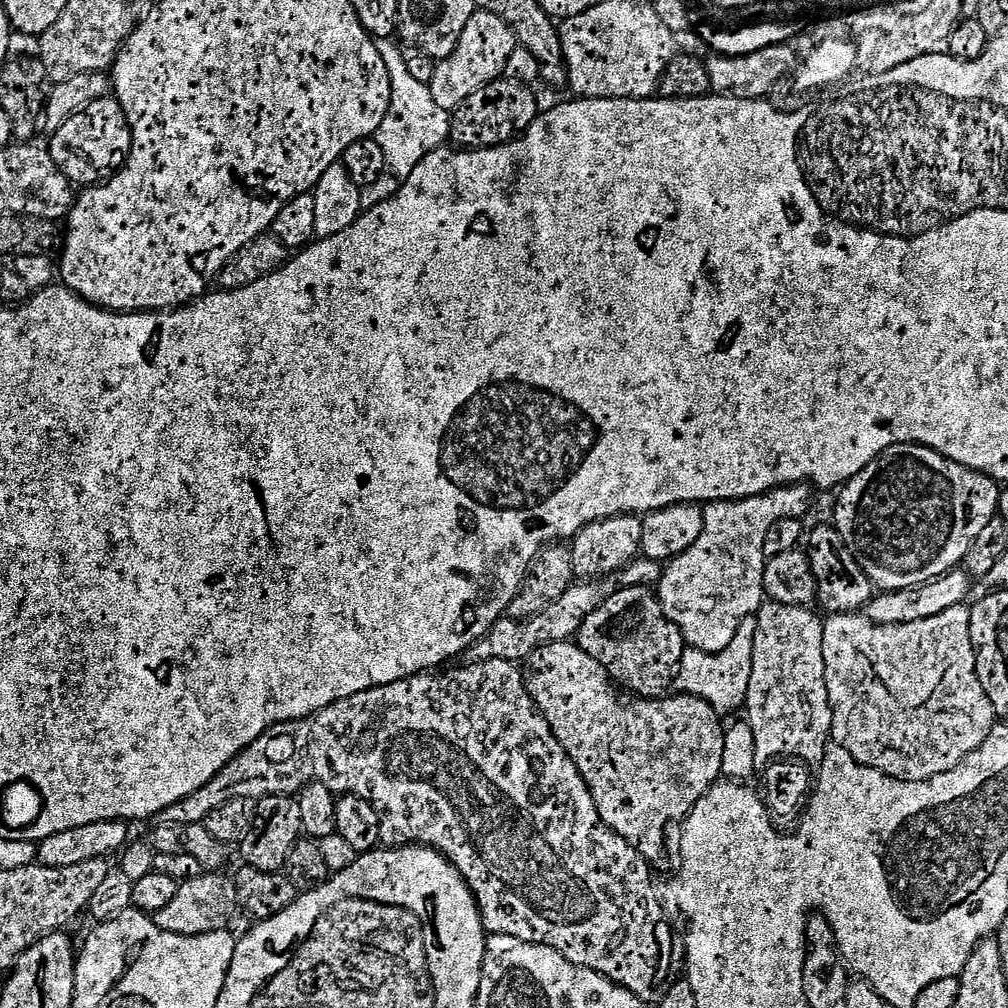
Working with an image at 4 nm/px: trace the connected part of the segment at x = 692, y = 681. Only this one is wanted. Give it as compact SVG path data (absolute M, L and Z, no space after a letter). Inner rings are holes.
M755 619L742 622L742 626L738 626L738 634L734 634L734 642L730 642L730 646L721 652L703 652L697 648L685 647L678 681L679 691L686 696L702 698L721 714L736 712L739 708L741 711L748 703L750 670L754 666L755 629Z

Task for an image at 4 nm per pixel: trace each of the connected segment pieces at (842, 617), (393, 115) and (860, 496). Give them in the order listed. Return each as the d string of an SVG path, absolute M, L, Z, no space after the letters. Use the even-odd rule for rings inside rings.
M967 603L950 606L950 610L942 610L942 614L934 614L934 618L926 618L922 622L908 622L898 626L882 626L870 622L867 614L855 612L838 612L824 620L822 634L822 658L826 662L826 690L828 701L832 707L832 740L841 744L859 764L878 770L890 778L898 778L906 782L922 782L934 778L938 774L946 774L954 770L967 756L974 754L986 742L992 729L998 723L998 717L990 698L986 698L986 690L982 690L982 682L976 669L976 651L970 638L970 618L972 609Z
M377 40L376 45L382 54L382 62L386 62L386 70L390 70L391 106L374 138L382 147L388 172L405 180L429 154L436 152L449 141L452 130L451 113L434 100L429 85L415 80L410 70L406 70L404 48L399 43Z
M896 444L839 489L834 526L880 592L917 588L963 565L986 522L998 515L1000 490L991 476L948 460L933 448ZM904 452L918 454L908 458Z

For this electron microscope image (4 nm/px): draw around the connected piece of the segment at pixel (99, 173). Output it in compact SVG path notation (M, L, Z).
M115 98L86 106L86 110L74 114L70 122L51 133L50 139L50 151L58 170L76 186L99 186L111 180L127 164L132 152L132 126L120 101Z

